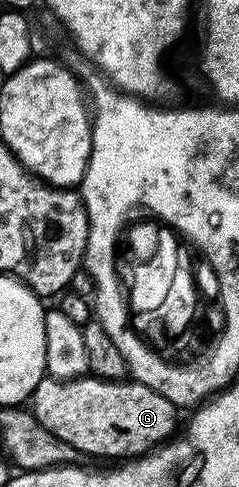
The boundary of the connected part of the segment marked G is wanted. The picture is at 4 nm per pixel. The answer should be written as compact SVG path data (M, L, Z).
M93 376L73 381L42 378L28 399L28 409L52 436L60 436L64 444L72 444L79 455L114 458L110 460L129 460L161 446L175 433L180 415L164 396L144 384L133 380L107 382Z

